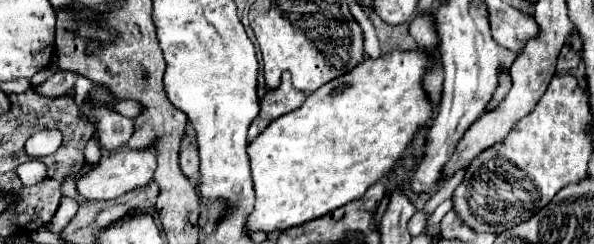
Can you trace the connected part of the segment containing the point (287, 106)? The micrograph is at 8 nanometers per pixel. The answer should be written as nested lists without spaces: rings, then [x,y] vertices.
[[[284,72],[282,74],[282,84],[276,90],[268,92],[260,100],[260,114],[250,124],[248,140],[254,140],[272,120],[276,120],[276,118],[296,110],[298,106],[302,106],[304,100],[306,100],[306,94],[300,92],[300,90],[294,90],[292,82],[290,82],[290,74]]]

